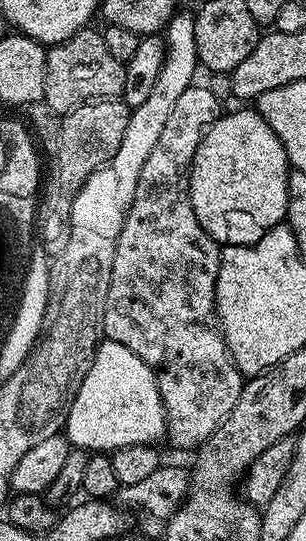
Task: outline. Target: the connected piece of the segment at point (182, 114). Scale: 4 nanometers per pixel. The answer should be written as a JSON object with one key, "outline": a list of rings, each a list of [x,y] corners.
{"outline":[[[206,85],[189,87],[175,101],[167,125],[155,149],[139,173],[131,209],[125,214],[123,229],[115,249],[115,265],[111,265],[111,289],[107,289],[107,305],[103,313],[105,339],[127,345],[155,373],[159,397],[165,406],[168,442],[177,447],[200,448],[219,429],[219,425],[235,409],[243,386],[241,370],[233,363],[225,338],[217,322],[215,285],[219,277],[222,248],[199,225],[189,196],[189,168],[193,166],[195,149],[219,117],[219,102]]]}

